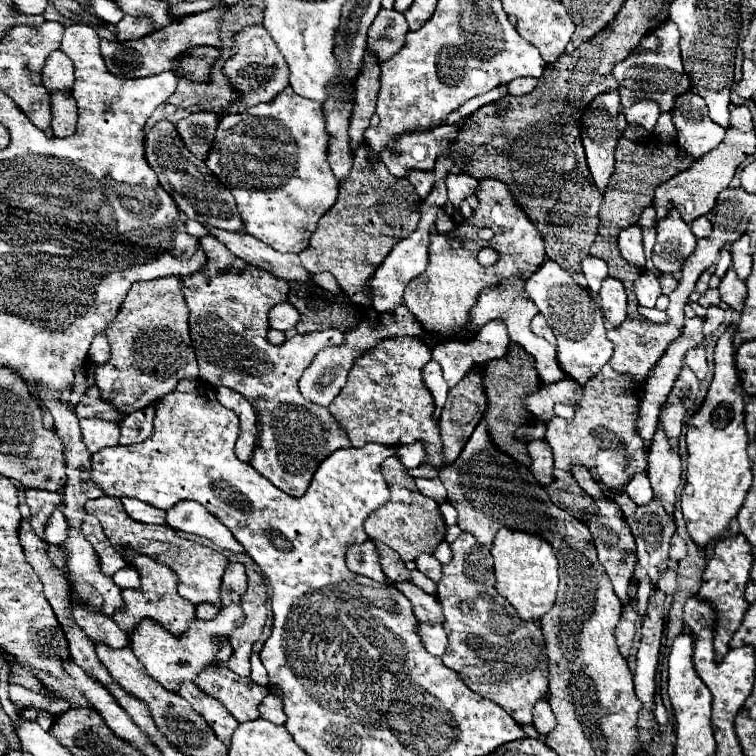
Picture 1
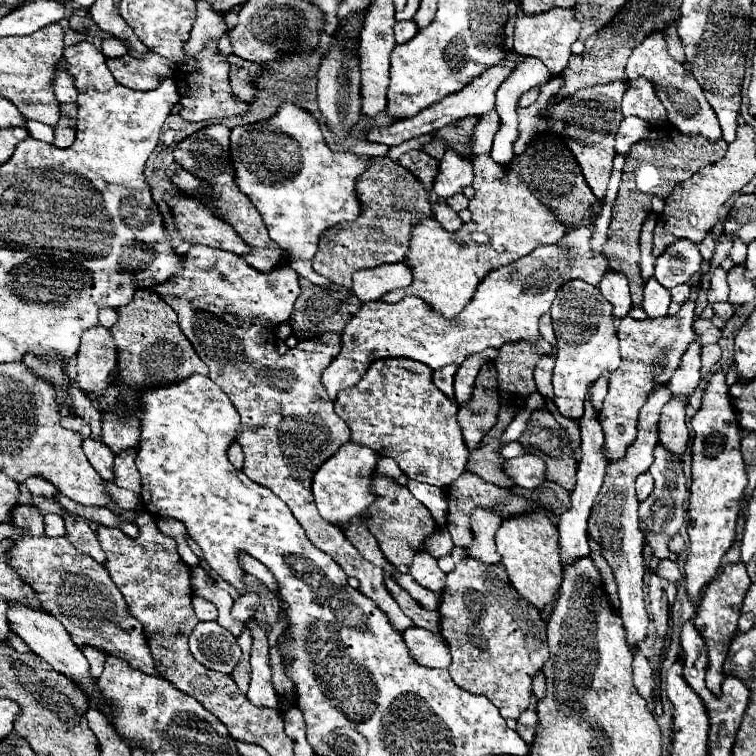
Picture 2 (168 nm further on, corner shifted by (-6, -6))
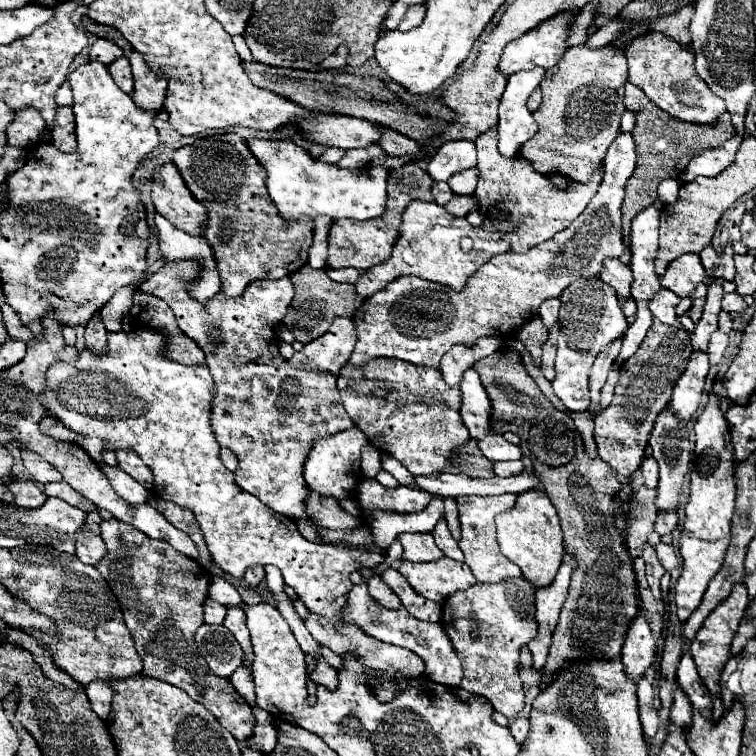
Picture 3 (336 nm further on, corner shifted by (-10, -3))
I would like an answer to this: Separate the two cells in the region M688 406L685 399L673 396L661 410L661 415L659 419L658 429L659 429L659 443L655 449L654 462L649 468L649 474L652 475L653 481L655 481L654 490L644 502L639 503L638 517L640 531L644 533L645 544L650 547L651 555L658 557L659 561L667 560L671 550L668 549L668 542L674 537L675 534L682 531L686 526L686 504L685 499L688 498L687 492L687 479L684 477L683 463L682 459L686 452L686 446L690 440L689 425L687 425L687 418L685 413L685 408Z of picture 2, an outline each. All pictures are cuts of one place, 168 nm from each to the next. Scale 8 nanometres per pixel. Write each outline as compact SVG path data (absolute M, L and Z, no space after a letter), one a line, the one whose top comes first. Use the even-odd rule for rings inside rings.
M673 396L661 410L659 419L659 444L675 459L682 461L686 446L690 440L689 425L685 408L688 406L685 399Z
M658 443L655 449L654 462L649 468L649 474L652 475L655 481L654 490L644 502L639 503L638 517L640 531L644 533L645 544L650 547L651 555L658 557L659 561L667 560L671 550L668 549L668 542L675 534L682 531L686 526L686 504L685 499L688 498L687 479L684 477L683 463L679 459L675 459L672 454L666 451L662 445Z

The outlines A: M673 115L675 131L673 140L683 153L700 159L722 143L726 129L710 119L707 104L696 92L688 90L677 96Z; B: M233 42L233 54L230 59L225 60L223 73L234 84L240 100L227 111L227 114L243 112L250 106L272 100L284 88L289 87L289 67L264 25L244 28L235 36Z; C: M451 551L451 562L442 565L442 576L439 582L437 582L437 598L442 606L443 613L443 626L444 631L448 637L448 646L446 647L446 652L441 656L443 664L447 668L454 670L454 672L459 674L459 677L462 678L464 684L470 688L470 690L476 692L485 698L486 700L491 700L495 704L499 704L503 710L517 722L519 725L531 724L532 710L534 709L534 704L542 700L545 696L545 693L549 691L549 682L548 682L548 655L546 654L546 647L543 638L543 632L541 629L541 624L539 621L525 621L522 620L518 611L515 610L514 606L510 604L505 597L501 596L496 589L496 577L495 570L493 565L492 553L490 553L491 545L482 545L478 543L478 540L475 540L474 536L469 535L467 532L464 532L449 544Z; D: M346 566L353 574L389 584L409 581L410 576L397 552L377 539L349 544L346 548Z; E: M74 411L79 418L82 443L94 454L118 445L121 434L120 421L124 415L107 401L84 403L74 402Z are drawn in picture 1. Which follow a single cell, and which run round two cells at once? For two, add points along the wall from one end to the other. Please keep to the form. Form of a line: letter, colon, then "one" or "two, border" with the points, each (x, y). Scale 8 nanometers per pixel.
A: one
B: one
C: one
D: two, border (372, 539), (372, 544), (377, 551), (378, 563), (387, 581)
E: two, border (79, 419), (83, 417), (99, 417), (118, 423)

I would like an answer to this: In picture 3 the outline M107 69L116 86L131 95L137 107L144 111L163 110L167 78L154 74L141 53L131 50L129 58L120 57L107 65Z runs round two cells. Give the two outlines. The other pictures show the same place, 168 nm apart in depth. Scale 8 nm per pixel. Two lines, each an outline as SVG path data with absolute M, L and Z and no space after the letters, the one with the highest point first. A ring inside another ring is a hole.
M131 50L129 63L133 80L131 97L134 104L144 111L163 110L167 78L154 74L149 63L144 61L144 57L138 51Z
M126 56L116 59L111 65L107 65L108 72L116 82L116 86L124 93L133 93L133 80L129 58Z

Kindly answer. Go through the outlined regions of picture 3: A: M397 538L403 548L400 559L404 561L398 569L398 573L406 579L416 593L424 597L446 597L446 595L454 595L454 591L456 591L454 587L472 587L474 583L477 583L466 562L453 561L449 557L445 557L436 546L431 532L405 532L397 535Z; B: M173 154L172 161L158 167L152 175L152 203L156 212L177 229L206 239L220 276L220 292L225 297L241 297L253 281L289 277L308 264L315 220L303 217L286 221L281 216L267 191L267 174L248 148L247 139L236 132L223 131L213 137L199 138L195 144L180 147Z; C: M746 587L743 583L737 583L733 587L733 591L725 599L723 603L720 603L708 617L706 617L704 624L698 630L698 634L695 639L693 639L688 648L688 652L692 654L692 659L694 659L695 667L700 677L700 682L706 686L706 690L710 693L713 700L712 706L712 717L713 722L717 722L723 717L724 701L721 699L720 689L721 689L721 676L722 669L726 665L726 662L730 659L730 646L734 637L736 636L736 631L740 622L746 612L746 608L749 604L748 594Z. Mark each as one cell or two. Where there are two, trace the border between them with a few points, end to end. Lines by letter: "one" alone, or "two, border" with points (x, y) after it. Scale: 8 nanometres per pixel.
A: two, border (444, 556), (426, 562), (404, 561)
B: two, border (172, 161), (191, 196), (197, 199), (205, 208), (206, 217), (202, 223), (201, 235)
C: one

